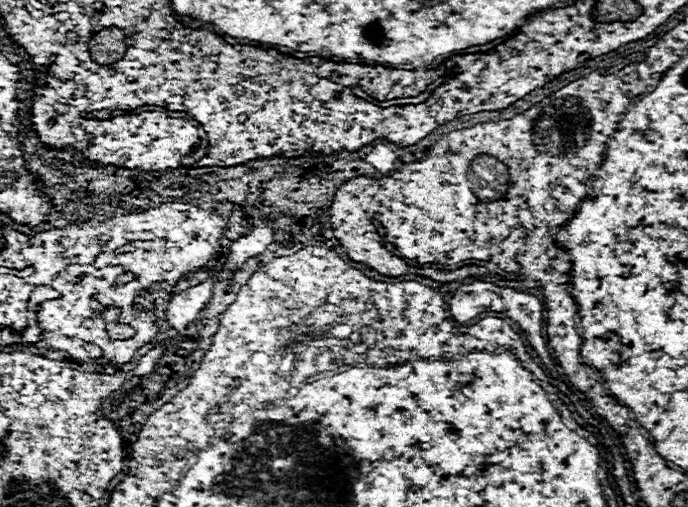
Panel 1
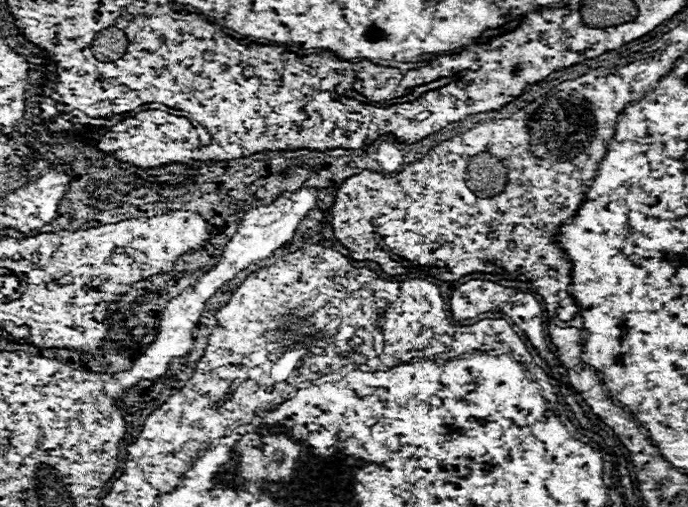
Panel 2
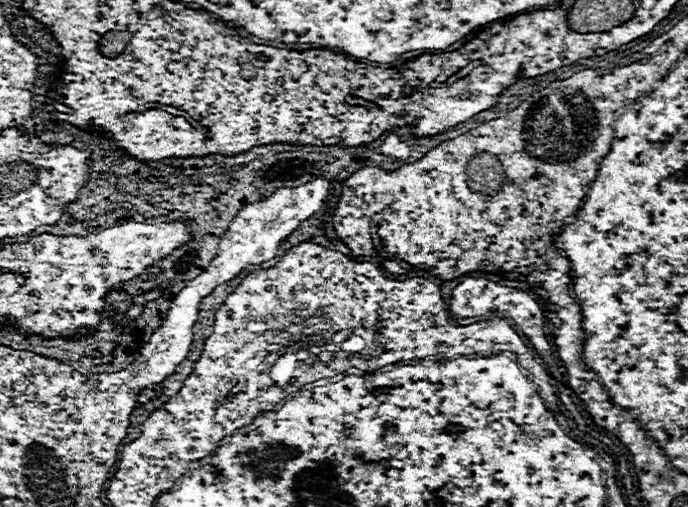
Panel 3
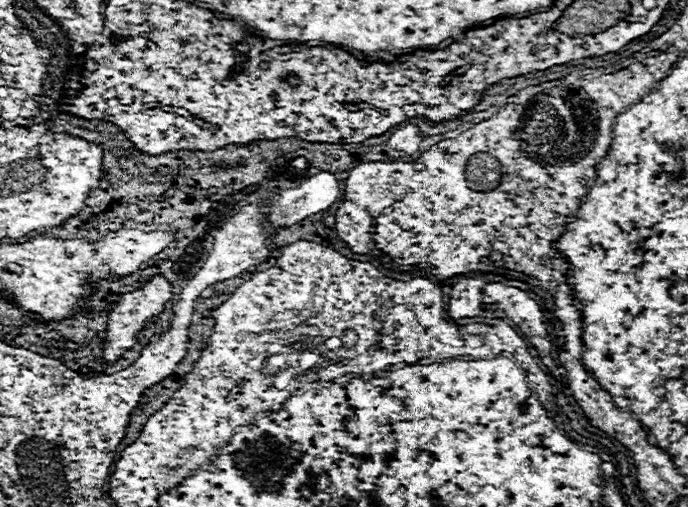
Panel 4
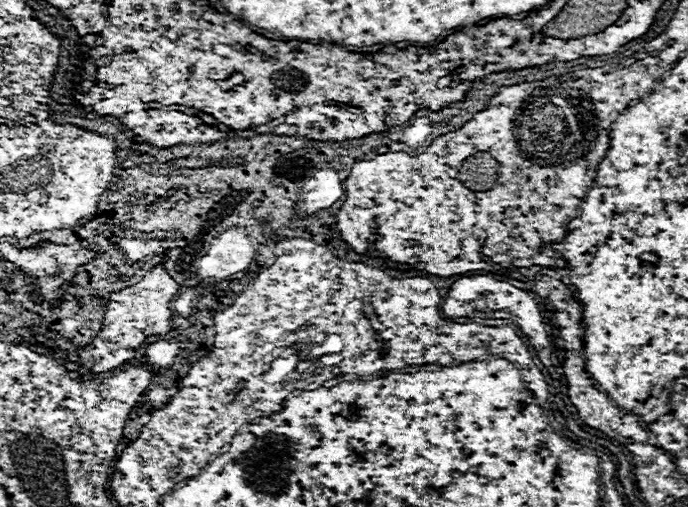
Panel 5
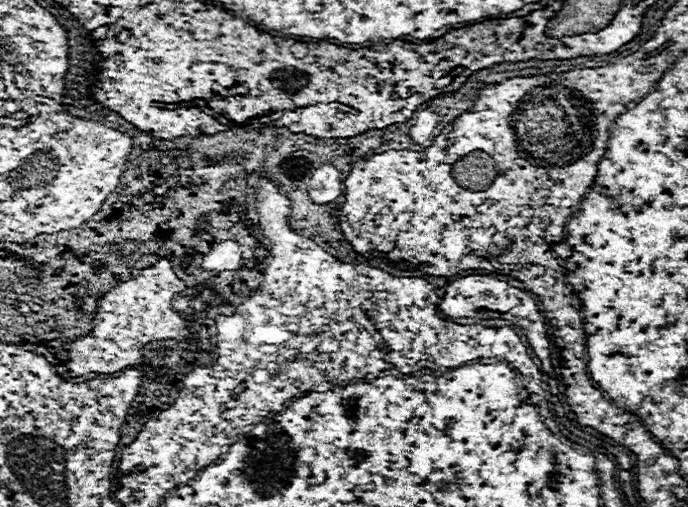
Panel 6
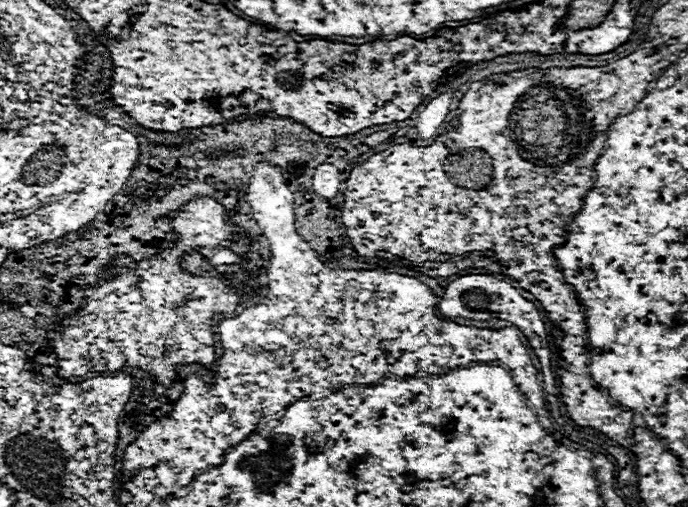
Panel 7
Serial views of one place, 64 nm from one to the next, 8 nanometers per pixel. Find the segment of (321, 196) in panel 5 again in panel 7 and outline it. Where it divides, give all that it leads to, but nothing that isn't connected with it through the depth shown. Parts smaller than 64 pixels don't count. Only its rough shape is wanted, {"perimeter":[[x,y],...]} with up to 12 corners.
{"perimeter":[[332,164],[314,168],[314,192],[334,198],[340,172]]}

